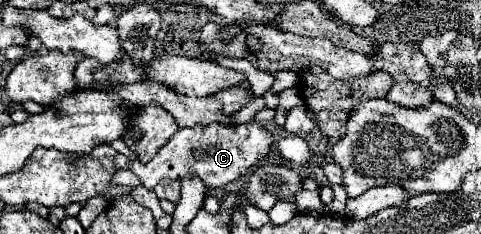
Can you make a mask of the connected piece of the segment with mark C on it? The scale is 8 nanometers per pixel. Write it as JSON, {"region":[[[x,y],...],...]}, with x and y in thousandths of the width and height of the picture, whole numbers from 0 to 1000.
{"region":[[[507,526],[507,534],[432,534],[432,551],[370,551],[358,594],[324,654],[312,697],[270,688],[258,662],[241,662],[245,722],[270,722],[291,756],[299,799],[320,808],[337,765],[383,765],[391,748],[412,748],[432,808],[466,799],[499,765],[499,748],[528,722],[557,654],[570,611],[570,577],[553,560],[541,526]]]}

